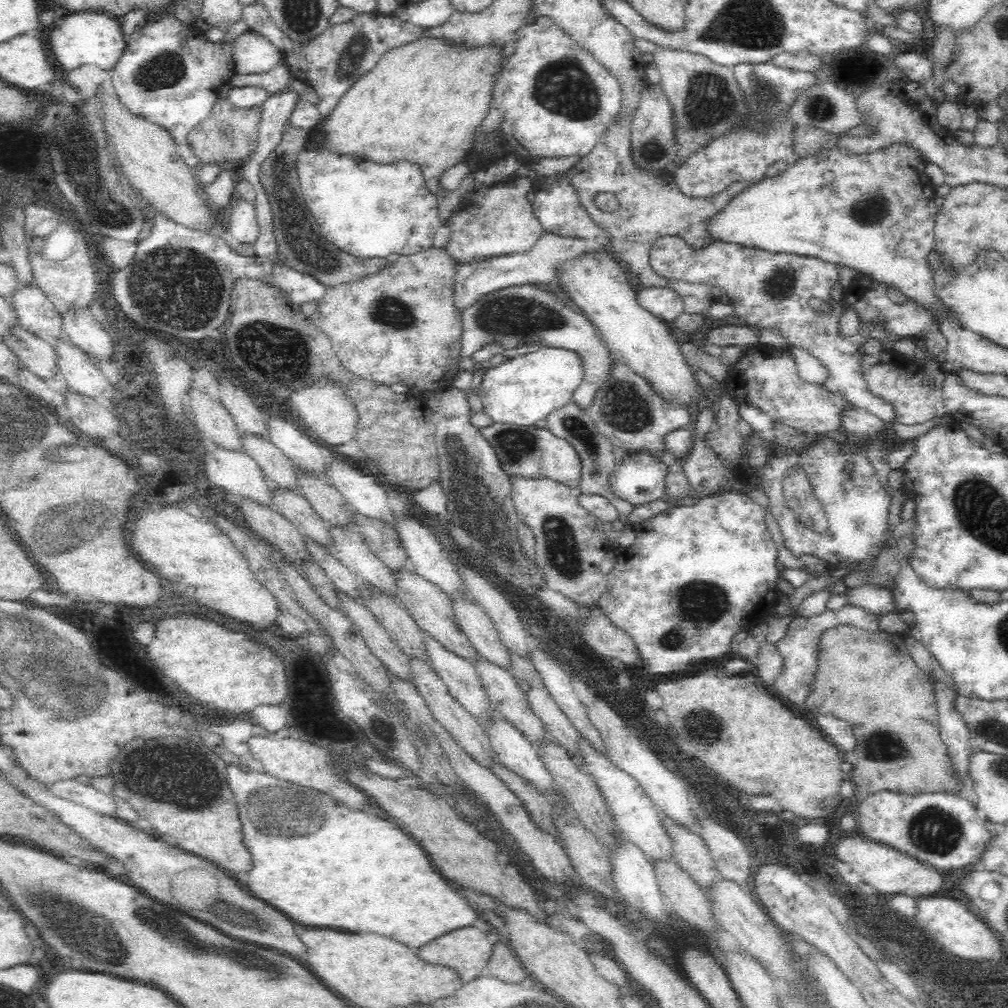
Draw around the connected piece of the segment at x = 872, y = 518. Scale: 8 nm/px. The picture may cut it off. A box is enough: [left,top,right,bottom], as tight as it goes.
[762,434,900,594]

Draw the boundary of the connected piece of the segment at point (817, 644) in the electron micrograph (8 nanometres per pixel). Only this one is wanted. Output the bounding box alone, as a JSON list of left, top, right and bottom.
[772,602,882,710]

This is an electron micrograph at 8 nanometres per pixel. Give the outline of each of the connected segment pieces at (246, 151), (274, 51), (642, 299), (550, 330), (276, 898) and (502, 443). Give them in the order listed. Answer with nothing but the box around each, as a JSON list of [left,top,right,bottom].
[[188,98,264,166],[236,34,284,74],[638,286,686,326],[462,284,610,412],[226,766,482,952],[482,424,582,488]]

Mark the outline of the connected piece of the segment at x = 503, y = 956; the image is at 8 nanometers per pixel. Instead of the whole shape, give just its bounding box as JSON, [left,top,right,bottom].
[488,938,530,982]

